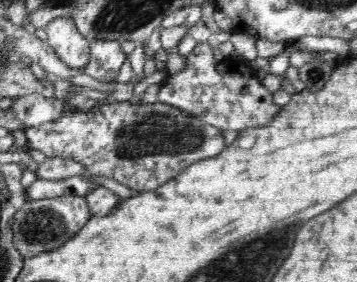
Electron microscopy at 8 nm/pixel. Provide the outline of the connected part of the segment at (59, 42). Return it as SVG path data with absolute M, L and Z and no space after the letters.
M58 17L48 23L45 28L47 43L55 51L55 56L70 68L83 70L90 60L90 41L78 32L75 22L69 17Z

